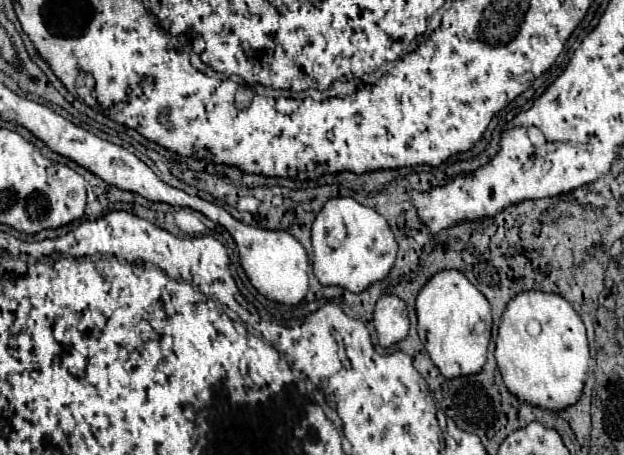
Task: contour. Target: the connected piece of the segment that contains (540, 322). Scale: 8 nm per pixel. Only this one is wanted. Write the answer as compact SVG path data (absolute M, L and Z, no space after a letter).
M532 289L508 301L498 327L496 363L512 395L550 411L568 407L582 395L588 361L586 327L564 297Z

